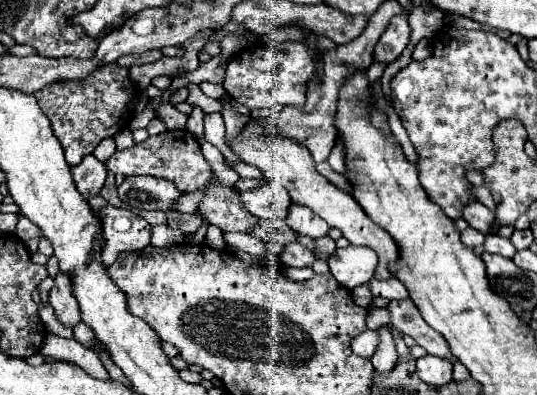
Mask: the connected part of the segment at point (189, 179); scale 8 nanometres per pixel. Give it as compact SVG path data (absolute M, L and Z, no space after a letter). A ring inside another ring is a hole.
M176 129L176 131L164 131L158 135L150 135L146 141L136 143L130 149L116 151L106 163L106 171L112 175L154 175L174 181L182 191L194 191L200 187L206 187L212 179L212 169L206 163L198 139L188 129Z

